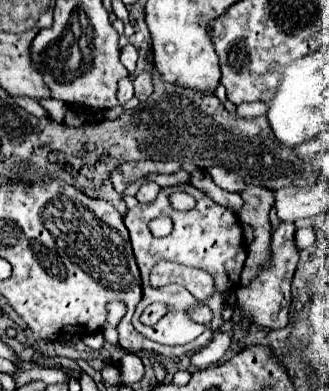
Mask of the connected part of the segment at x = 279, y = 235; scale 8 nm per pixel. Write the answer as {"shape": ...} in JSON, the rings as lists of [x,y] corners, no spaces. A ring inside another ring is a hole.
{"shape":[[[281,222],[279,228],[273,230],[269,250],[271,250],[271,260],[261,268],[261,272],[243,290],[237,288],[237,304],[243,310],[243,318],[245,316],[249,318],[250,327],[255,325],[270,329],[285,328],[289,324],[291,278],[293,278],[297,262],[299,262],[299,250],[295,246],[295,224],[293,222]],[[283,304],[287,304],[287,308]]]}

